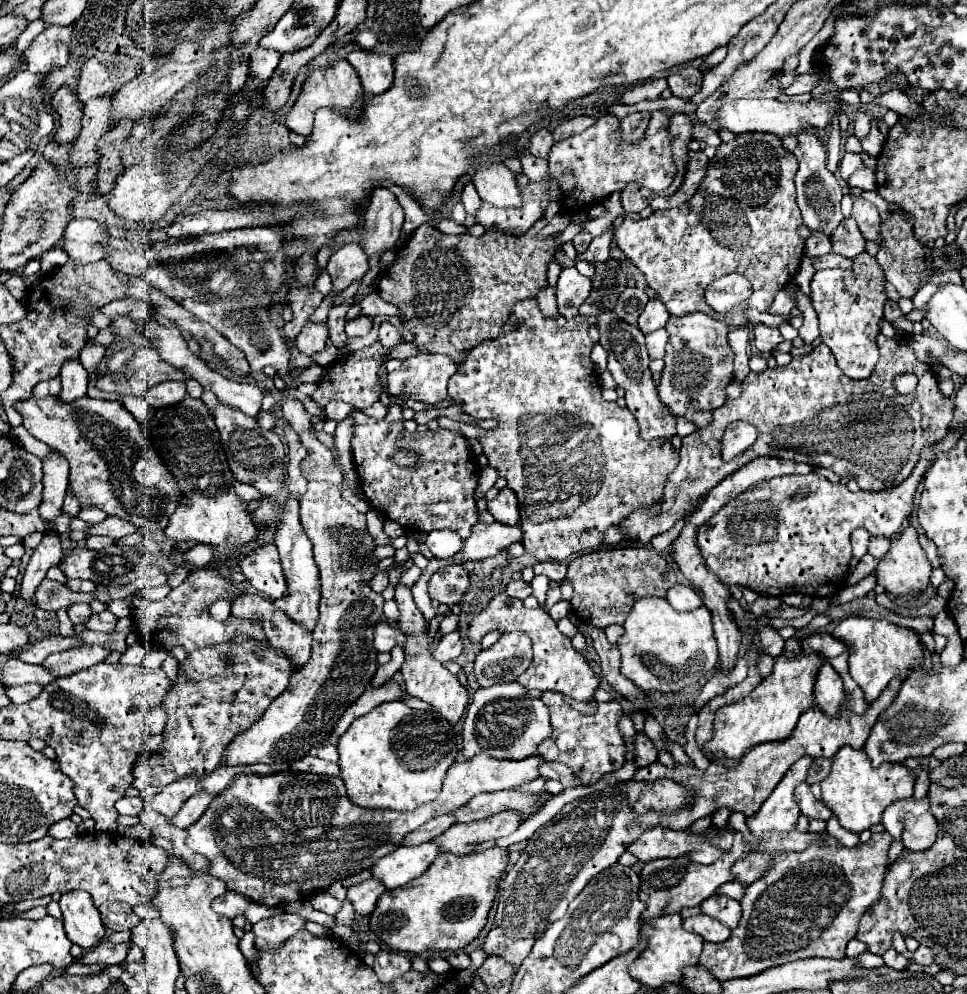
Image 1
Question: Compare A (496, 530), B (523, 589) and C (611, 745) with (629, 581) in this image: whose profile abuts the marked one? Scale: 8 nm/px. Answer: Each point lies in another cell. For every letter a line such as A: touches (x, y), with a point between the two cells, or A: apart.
A: apart
B: apart
C: apart

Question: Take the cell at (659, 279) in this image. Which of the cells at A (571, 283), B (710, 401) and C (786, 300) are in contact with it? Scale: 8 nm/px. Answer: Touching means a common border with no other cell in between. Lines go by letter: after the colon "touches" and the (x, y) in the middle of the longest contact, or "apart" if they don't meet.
A: apart
B: touches (696, 311)
C: touches (775, 296)

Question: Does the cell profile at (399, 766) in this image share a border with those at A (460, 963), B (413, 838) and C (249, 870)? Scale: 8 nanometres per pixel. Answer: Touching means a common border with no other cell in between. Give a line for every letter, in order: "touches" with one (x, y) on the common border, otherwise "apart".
A: apart
B: apart
C: touches (393, 809)

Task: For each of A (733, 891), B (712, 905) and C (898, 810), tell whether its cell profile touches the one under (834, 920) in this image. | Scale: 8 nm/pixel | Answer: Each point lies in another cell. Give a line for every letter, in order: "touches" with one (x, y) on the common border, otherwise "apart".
A: touches (743, 892)
B: touches (740, 915)
C: touches (889, 836)

